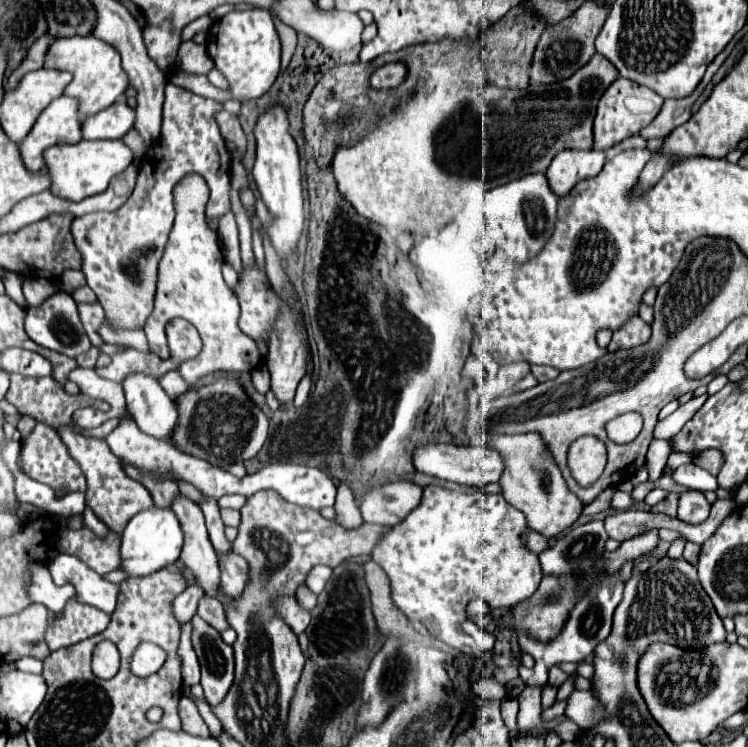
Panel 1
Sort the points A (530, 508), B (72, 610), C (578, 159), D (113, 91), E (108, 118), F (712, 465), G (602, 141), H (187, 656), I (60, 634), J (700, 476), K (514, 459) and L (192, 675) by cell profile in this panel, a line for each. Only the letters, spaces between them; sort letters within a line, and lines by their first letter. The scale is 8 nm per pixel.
A K
B I
C
D
E
F
G
H L
J

